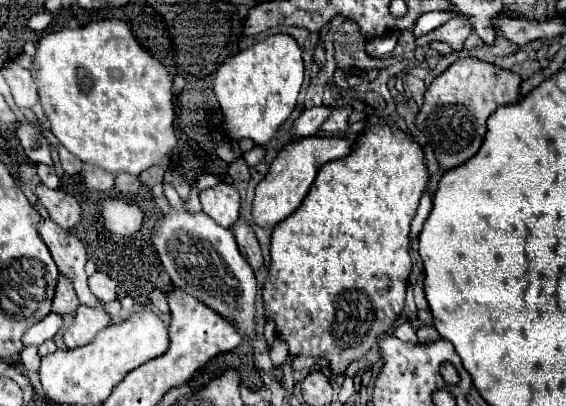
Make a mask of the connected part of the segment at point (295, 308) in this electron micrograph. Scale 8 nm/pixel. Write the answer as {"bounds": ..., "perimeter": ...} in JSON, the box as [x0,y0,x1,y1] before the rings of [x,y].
{"bounds":[263,125,427,375],"perimeter":[[[375,125],[367,129],[355,143],[355,149],[337,161],[325,163],[309,193],[307,199],[301,203],[301,207],[291,213],[287,219],[283,219],[279,225],[275,225],[273,235],[271,235],[271,263],[269,263],[269,275],[267,281],[263,283],[263,309],[265,309],[265,319],[275,323],[275,335],[287,343],[289,355],[311,355],[311,357],[323,357],[329,361],[331,375],[345,375],[349,363],[361,359],[381,335],[391,331],[395,327],[395,321],[403,309],[405,301],[405,289],[407,289],[407,279],[411,273],[411,257],[409,257],[409,225],[415,217],[415,211],[419,207],[419,199],[423,189],[427,187],[427,169],[425,169],[425,157],[421,147],[405,135],[401,129],[387,127],[387,125]]]}

